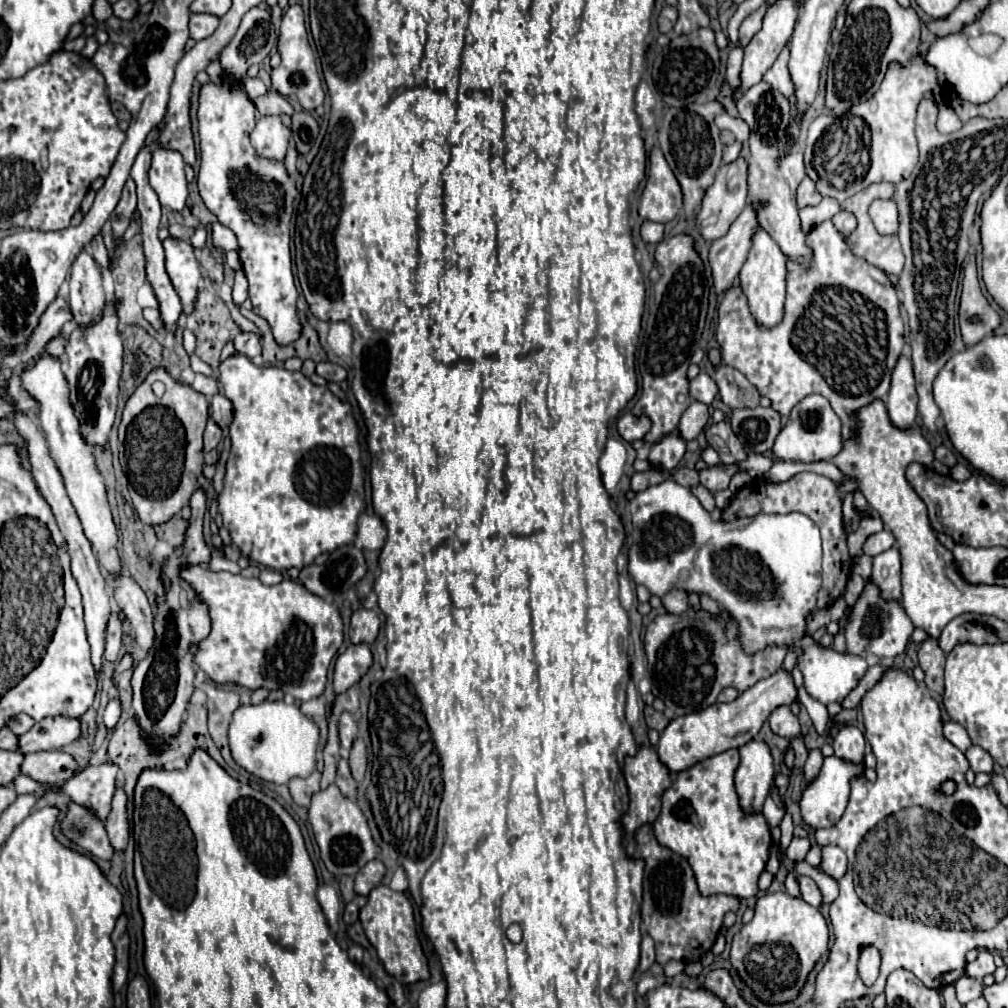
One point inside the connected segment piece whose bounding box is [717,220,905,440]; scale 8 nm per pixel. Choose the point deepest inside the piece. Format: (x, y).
(829, 302)

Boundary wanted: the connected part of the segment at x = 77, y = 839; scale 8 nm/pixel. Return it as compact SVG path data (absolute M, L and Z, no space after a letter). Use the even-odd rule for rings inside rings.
M77 804L69 806L69 812L61 822L61 830L79 848L91 852L101 860L111 860L113 848L109 844L103 822L83 806Z

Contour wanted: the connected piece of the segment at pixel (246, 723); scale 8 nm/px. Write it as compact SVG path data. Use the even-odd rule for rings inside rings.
M283 700L243 704L233 712L229 724L229 748L233 760L247 772L265 782L287 784L291 778L307 778L315 770L319 726L299 710L299 704L287 704Z

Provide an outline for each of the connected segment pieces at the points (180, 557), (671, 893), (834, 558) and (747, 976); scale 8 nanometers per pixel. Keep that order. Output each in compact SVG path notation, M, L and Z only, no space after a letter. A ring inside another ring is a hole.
M195 490L191 496L191 518L185 532L185 540L181 546L175 548L175 552L167 558L167 564L163 566L163 578L167 582L167 588L155 600L153 648L149 650L147 658L135 666L131 678L135 716L141 722L141 728L151 732L153 740L177 734L181 716L193 694L193 680L195 680L193 658L197 654L199 642L205 640L211 632L207 604L201 602L191 584L179 576L181 568L209 564L211 560L213 550L203 538L203 516L205 516L205 494L201 490Z
M651 824L641 826L635 836L627 842L625 852L631 860L643 860L645 862L645 898L643 898L643 924L649 932L649 936L655 940L655 950L659 956L659 964L665 966L669 960L683 960L687 962L695 962L697 954L701 960L703 950L709 952L711 946L715 944L715 938L721 930L723 924L723 916L727 912L737 912L739 910L739 898L737 896L727 896L727 894L715 894L715 896L701 896L691 872L691 866L685 862L685 858L673 854L669 848L661 846L655 838L653 838L653 830Z
M799 472L795 474L791 480L781 482L781 484L767 484L767 482L751 482L747 486L743 486L733 502L729 504L729 508L723 510L721 520L727 522L727 514L733 518L749 518L749 516L757 516L757 514L791 514L791 512L801 512L805 516L809 516L821 530L821 538L823 538L823 584L819 590L819 600L815 606L815 612L821 608L831 606L831 602L839 596L845 594L845 586L851 574L851 556L847 550L847 532L845 532L845 524L843 524L843 500L847 494L855 494L859 488L859 482L855 476L845 474L845 478L841 482L835 482L827 476L819 476L815 472Z
M787 892L763 894L755 904L755 918L735 934L731 966L743 984L765 1004L793 1002L803 990L809 972L827 954L829 928L821 912Z

